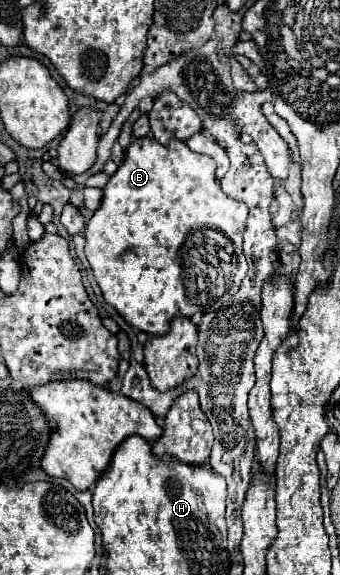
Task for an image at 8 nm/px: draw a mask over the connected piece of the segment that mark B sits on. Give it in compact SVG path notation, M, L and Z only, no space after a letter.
M142 137L142 139L134 139L130 143L130 147L124 151L124 159L122 165L118 167L118 171L108 179L108 183L102 189L102 201L100 207L94 211L94 215L86 221L86 229L84 229L84 239L86 239L86 259L94 271L96 283L102 289L104 299L126 319L126 323L138 327L140 331L152 333L152 335L164 335L170 329L170 319L174 315L182 315L182 317L192 317L194 313L206 313L210 309L216 309L222 305L222 301L230 295L234 295L246 275L246 259L242 253L242 231L244 231L244 223L246 223L246 215L248 215L248 207L244 203L238 203L230 197L226 197L220 189L220 185L216 183L214 177L216 171L216 163L200 153L194 153L186 147L184 141L174 139L168 147L162 147L156 139L152 137Z

